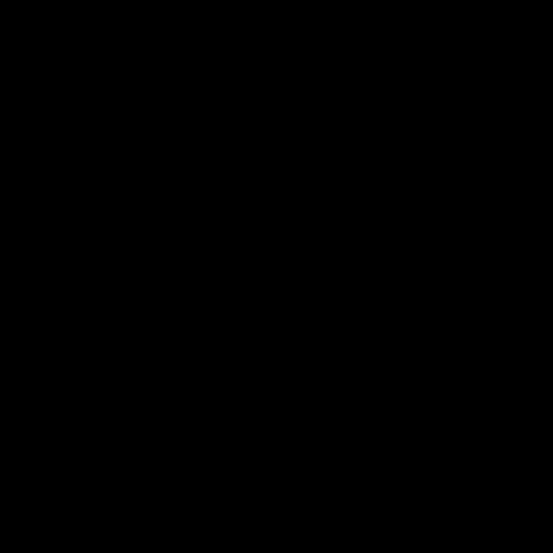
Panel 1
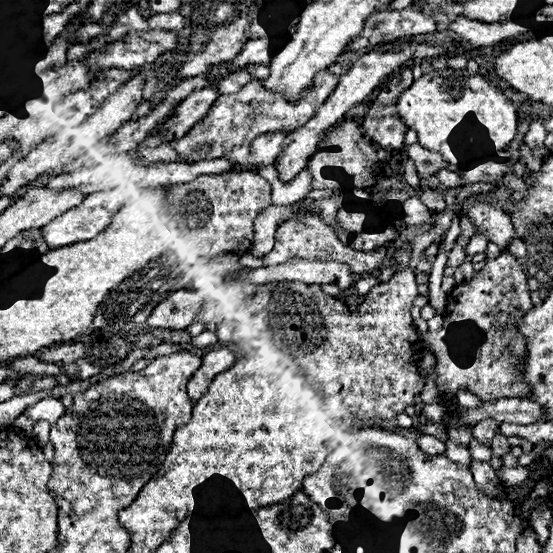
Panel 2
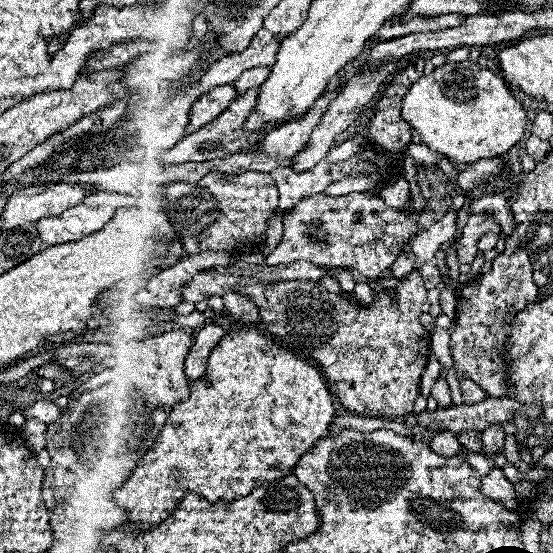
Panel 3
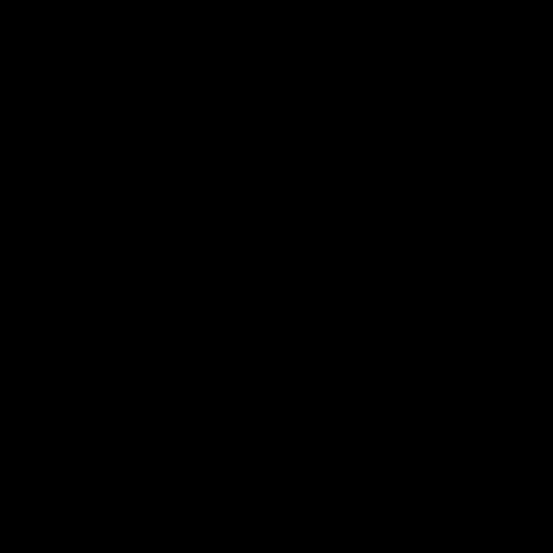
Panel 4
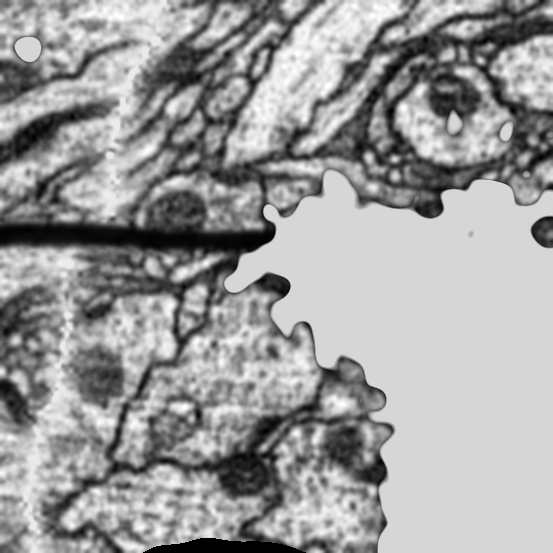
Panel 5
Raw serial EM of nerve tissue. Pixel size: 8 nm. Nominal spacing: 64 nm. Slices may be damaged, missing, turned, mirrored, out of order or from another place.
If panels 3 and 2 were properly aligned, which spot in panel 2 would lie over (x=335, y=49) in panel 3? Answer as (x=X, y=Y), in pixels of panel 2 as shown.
(x=326, y=49)

